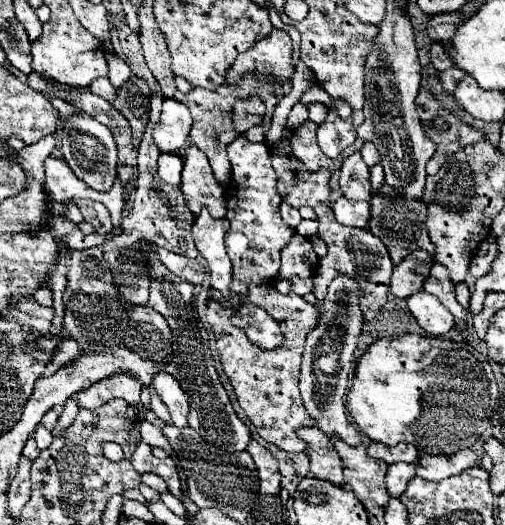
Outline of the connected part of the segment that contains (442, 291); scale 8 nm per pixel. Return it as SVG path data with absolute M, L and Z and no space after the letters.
M433 259L433 267L429 271L429 277L423 285L423 291L435 295L453 313L453 317L457 321L457 325L455 325L457 329L465 325L467 311L455 299L455 285L449 279L449 271L445 271L445 267L441 267L441 263L435 263L435 259Z

